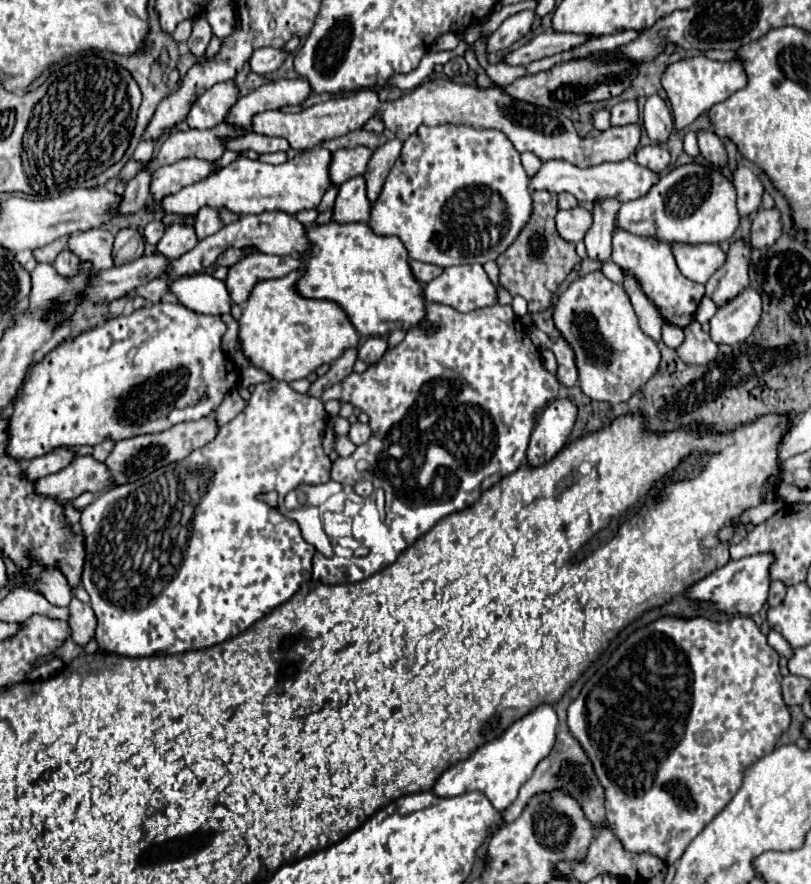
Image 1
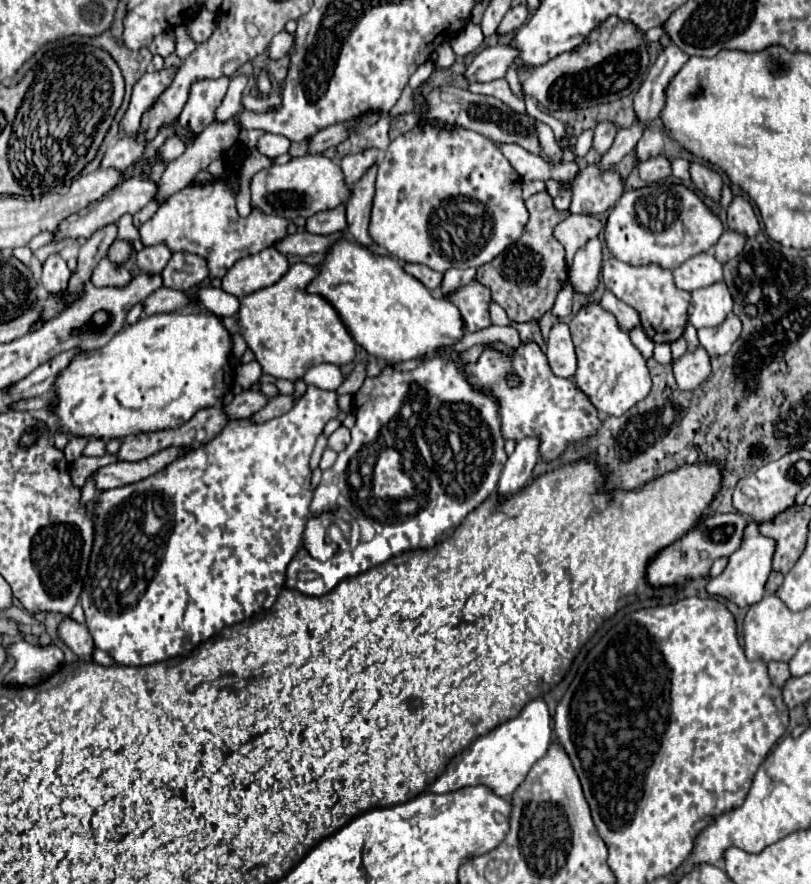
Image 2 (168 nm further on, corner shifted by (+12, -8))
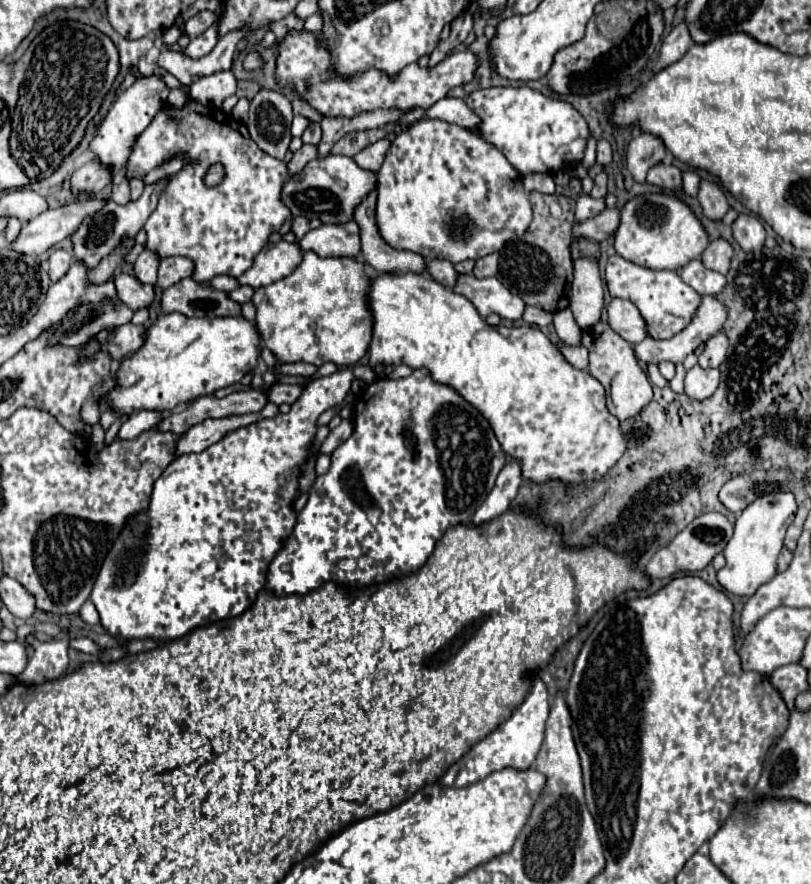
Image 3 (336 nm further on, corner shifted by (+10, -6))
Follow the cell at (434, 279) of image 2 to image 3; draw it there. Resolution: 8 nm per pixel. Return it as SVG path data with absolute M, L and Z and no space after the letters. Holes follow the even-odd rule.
M430 260L426 262L426 270L444 288L452 288L452 282L456 282L456 276L458 276L454 266L448 260Z

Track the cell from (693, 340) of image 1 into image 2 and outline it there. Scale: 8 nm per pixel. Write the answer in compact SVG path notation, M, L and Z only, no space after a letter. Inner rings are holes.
M698 346L696 352L686 352L680 360L674 364L674 376L682 390L694 390L710 376L710 356L702 346Z

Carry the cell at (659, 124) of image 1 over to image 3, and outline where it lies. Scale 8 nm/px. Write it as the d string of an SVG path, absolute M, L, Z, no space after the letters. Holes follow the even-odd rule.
M640 132L628 144L626 166L636 182L646 182L646 172L664 158L664 142L658 136Z

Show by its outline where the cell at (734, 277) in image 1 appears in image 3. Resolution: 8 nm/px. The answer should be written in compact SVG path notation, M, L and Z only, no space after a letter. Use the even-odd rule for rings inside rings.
M702 296L702 302L700 302L694 318L692 318L692 322L680 334L672 336L670 340L654 340L654 338L648 336L644 342L640 342L640 344L634 346L636 356L638 356L638 360L642 360L646 364L650 364L650 362L660 364L664 360L670 360L674 364L682 362L690 352L694 352L702 342L706 342L712 334L716 334L724 326L726 316L728 316L728 306L724 302L720 302L716 296Z

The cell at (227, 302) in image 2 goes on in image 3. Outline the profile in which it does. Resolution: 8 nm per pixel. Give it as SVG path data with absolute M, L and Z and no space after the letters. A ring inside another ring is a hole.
M240 286L240 288L232 290L232 292L228 292L228 298L232 298L238 304L244 304L244 302L250 302L252 294L254 294L254 290L250 286Z

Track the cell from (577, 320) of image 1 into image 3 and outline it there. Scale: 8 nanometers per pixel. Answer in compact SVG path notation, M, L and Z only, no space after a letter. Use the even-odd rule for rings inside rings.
M598 322L592 328L582 330L582 346L590 352L588 372L604 386L606 390L606 406L618 418L636 416L650 400L652 400L652 384L646 372L638 366L638 358L630 342L626 342L620 334L616 334L606 322Z

